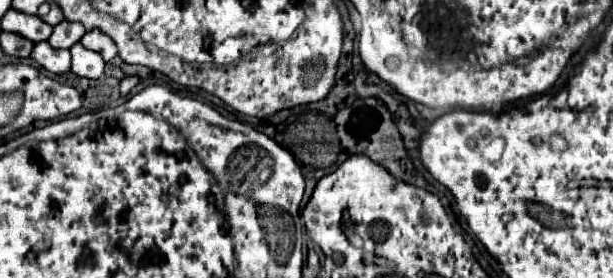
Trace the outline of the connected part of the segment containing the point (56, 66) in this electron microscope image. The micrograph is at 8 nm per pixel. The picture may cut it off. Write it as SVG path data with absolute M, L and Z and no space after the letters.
M47 41L43 43L35 43L35 49L31 53L31 57L45 67L51 73L67 73L71 69L71 53L69 49L55 49L51 47Z

